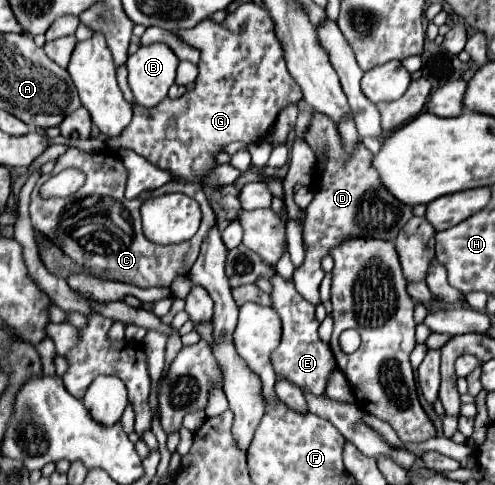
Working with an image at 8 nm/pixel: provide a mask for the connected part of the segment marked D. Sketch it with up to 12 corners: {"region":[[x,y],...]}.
{"region":[[313,114],[307,144],[325,154],[307,208],[297,292],[319,306],[321,258],[347,236],[395,240],[413,216],[357,144]]}

